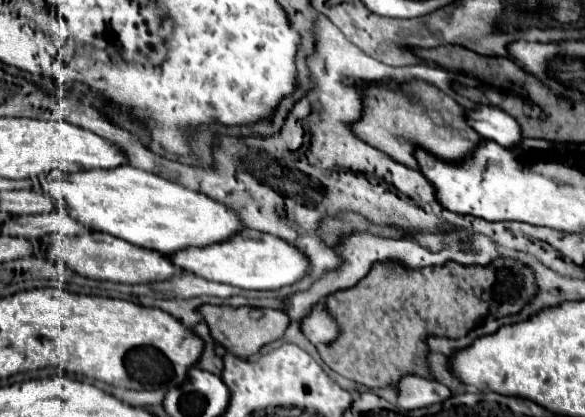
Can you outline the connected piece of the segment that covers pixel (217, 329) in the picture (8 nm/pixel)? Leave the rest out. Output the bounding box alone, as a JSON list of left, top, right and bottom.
[197,306,289,358]

